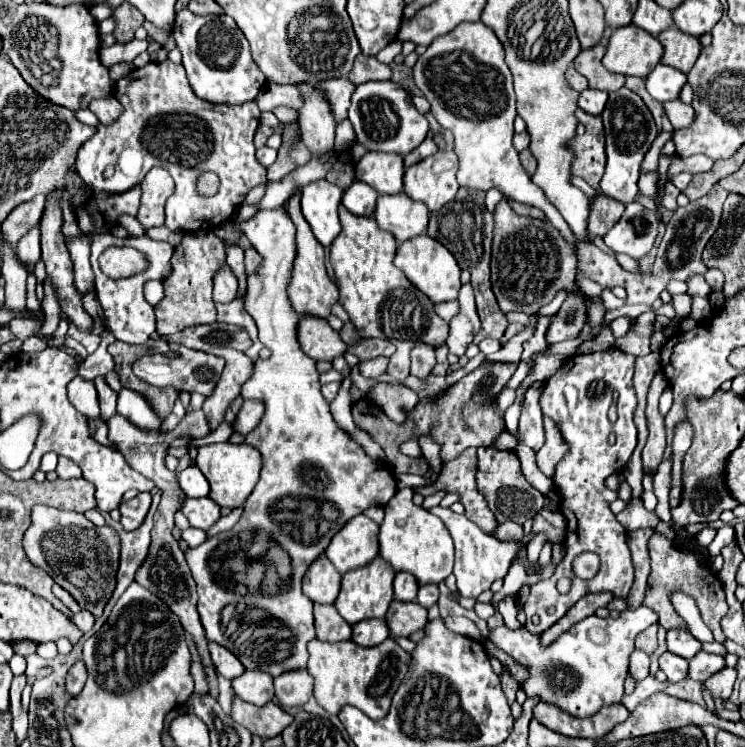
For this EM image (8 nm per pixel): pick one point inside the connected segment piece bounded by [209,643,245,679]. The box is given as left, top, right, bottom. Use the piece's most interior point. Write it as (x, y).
(227, 665)

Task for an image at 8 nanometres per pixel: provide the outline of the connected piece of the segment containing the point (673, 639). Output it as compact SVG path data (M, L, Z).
M687 629L667 631L667 651L671 651L673 655L691 659L699 649L701 649L701 641L697 641Z

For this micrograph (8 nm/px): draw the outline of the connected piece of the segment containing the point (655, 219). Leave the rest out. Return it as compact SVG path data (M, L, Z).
M633 201L625 207L623 217L603 237L603 241L615 253L625 253L633 259L641 259L653 249L659 223L661 213L657 209L649 211L639 201Z

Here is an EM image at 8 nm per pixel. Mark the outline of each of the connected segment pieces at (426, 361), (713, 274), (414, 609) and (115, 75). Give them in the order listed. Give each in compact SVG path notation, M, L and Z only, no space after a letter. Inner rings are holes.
M417 343L417 345L413 347L413 351L411 351L411 361L413 361L413 365L415 365L413 375L425 379L425 377L431 373L433 365L435 365L435 349L433 349L431 345Z
M707 269L705 281L709 283L711 291L723 291L723 273L717 269Z
M393 601L389 605L385 621L393 637L409 637L411 633L427 625L427 609L415 601L411 603Z
M117 63L117 65L109 67L109 77L111 77L113 81L119 81L119 79L127 77L133 69L135 69L135 67L133 67L133 63Z

